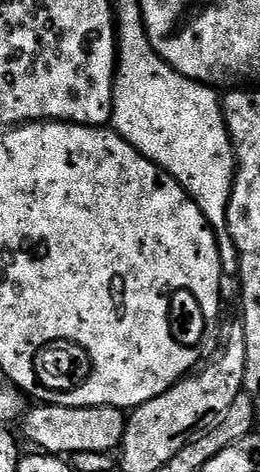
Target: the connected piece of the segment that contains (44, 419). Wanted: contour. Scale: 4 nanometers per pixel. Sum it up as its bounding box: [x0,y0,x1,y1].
[26,402,124,454]

